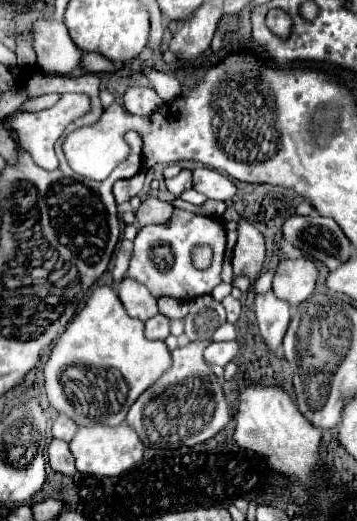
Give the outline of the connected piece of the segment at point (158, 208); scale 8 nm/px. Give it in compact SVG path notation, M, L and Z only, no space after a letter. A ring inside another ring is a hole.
M147 198L137 208L135 216L137 216L139 226L145 226L145 224L167 222L171 218L171 212L173 212L173 206L169 202L163 202L159 198Z

